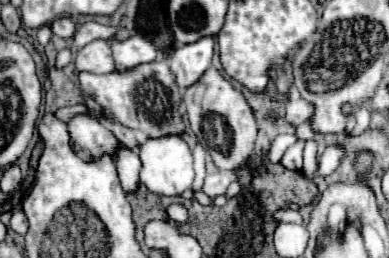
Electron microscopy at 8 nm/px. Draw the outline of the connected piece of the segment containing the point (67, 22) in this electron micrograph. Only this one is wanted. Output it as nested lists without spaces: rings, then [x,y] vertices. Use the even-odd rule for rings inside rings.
[[[60,17],[60,19],[56,19],[56,21],[52,21],[50,23],[50,29],[54,31],[54,35],[58,35],[58,37],[72,37],[74,35],[74,31],[76,31],[76,25],[72,23],[72,19],[70,17]]]

